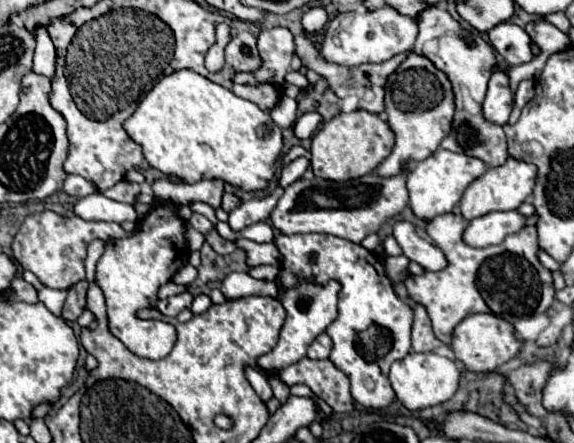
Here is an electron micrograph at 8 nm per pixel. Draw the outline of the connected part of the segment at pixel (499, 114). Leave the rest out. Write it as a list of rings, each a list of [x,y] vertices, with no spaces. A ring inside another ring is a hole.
[[[495,70],[489,78],[487,98],[483,102],[483,114],[489,122],[503,126],[513,108],[513,94],[509,88],[509,74],[507,70]]]

